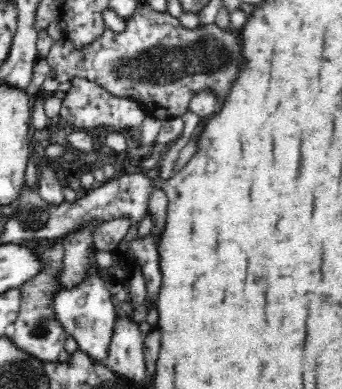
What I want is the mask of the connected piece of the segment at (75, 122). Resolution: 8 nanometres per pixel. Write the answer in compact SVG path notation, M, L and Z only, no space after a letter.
M73 78L70 82L70 90L66 91L65 97L62 99L59 117L65 119L78 132L83 129L88 129L91 132L100 127L111 131L124 132L125 129L131 131L131 129L137 129L147 117L143 106L134 99L115 97L98 83L89 79Z

